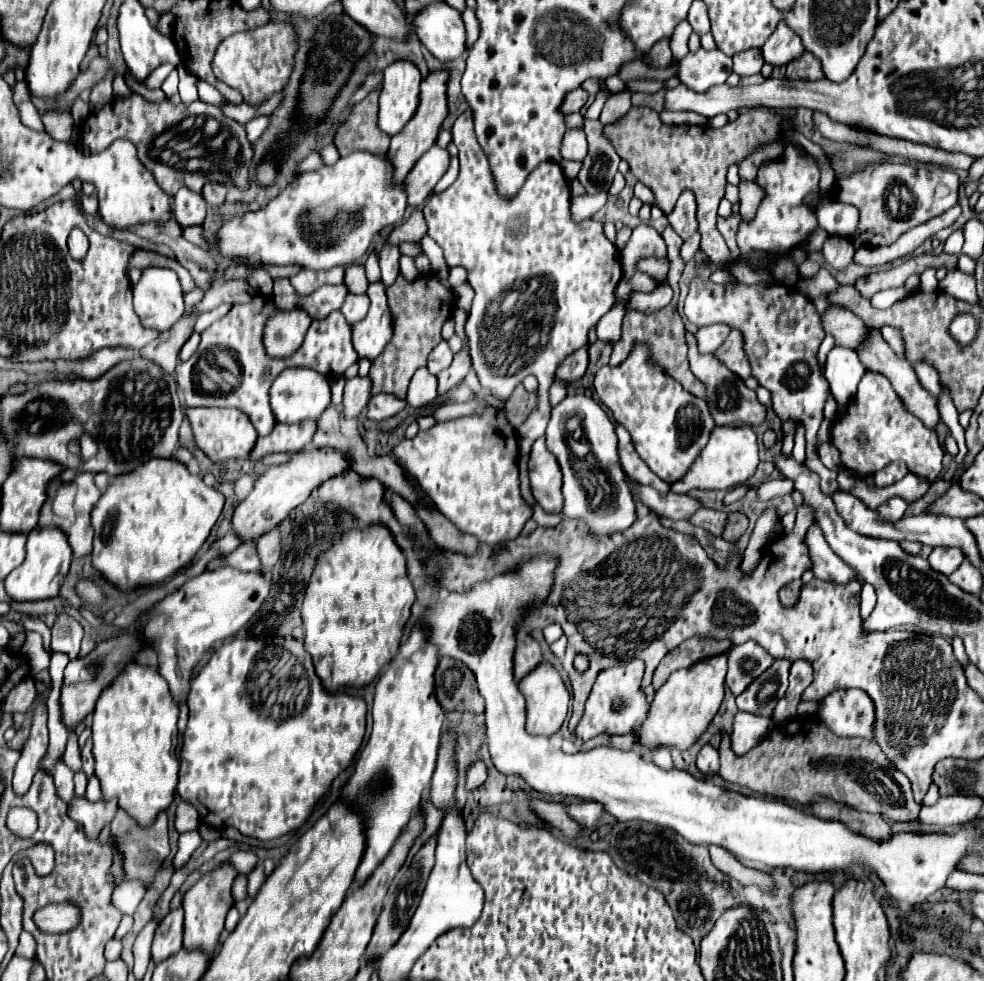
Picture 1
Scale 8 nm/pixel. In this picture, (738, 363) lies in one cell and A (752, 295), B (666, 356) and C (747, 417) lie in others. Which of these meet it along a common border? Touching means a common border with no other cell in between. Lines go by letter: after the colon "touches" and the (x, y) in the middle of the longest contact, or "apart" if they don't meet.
A: touches (744, 348)
B: apart
C: touches (728, 367)

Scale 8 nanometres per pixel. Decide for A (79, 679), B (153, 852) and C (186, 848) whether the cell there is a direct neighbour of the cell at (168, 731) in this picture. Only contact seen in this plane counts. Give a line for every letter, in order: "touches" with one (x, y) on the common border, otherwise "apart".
A: touches (110, 682)
B: touches (136, 820)
C: apart

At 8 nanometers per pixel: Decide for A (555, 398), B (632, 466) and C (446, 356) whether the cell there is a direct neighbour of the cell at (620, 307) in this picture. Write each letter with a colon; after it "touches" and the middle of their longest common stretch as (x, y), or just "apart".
A: apart
B: apart
C: apart

